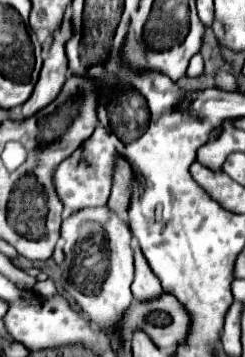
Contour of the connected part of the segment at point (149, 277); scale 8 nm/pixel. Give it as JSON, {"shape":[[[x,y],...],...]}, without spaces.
{"shape":[[[135,245],[135,281],[131,285],[135,299],[153,299],[163,293],[163,287],[143,257],[139,245]]]}

